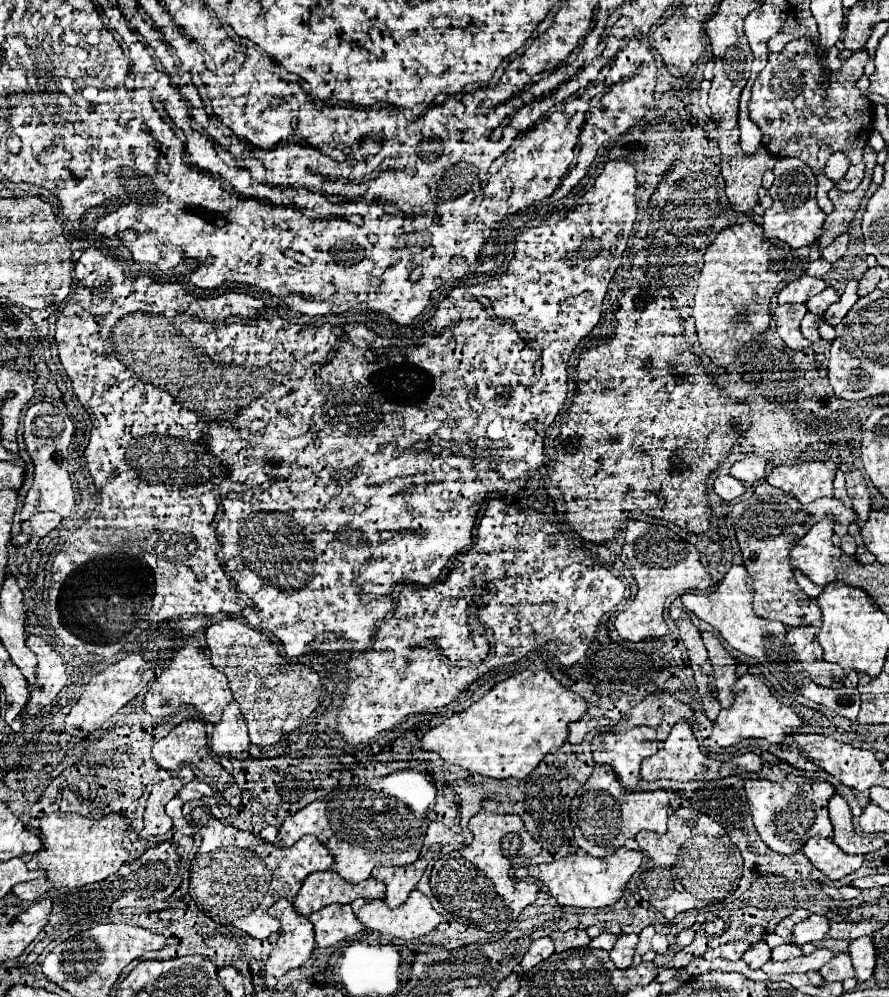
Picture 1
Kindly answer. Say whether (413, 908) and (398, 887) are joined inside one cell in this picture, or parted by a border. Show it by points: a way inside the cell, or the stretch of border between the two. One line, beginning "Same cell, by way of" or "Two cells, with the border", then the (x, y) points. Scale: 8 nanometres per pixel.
Two cells, with the border (384, 899), (385, 904), (387, 904), (389, 908), (399, 909), (407, 901), (407, 898), (410, 896), (410, 893), (416, 890)

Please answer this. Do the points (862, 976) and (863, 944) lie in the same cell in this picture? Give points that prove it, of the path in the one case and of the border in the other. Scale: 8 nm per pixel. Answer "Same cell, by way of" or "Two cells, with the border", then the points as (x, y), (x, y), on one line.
Same cell, by way of (859, 960)

